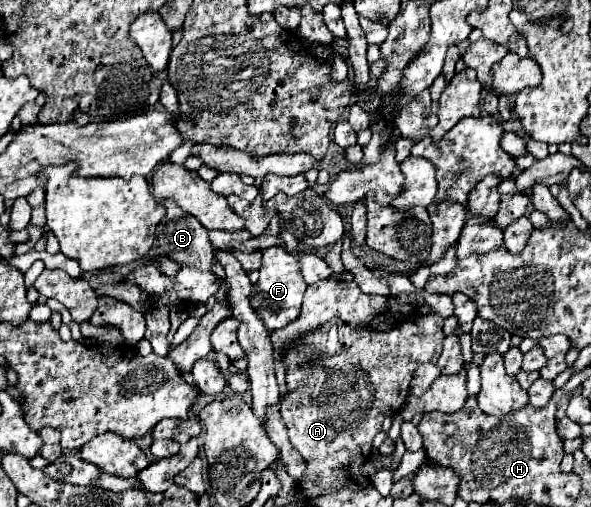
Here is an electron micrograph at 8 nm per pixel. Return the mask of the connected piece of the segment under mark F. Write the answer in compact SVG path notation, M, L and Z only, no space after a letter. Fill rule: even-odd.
M270 247L262 255L260 279L252 287L252 307L260 313L262 321L266 323L270 331L282 329L300 315L302 297L304 297L306 287L308 285L304 283L300 267L298 267L298 255L288 253L284 247Z

